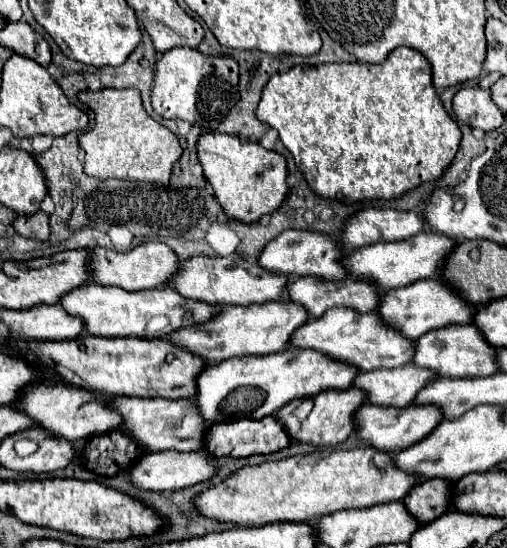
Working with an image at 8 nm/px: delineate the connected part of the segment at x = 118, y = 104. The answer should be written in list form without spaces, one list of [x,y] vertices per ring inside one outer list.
[[[100,89],[96,93],[82,91],[78,101],[88,105],[96,115],[94,129],[80,133],[78,143],[86,153],[84,173],[96,179],[124,179],[124,181],[150,181],[166,185],[172,165],[180,159],[182,147],[178,137],[164,125],[154,121],[142,107],[136,89]]]

